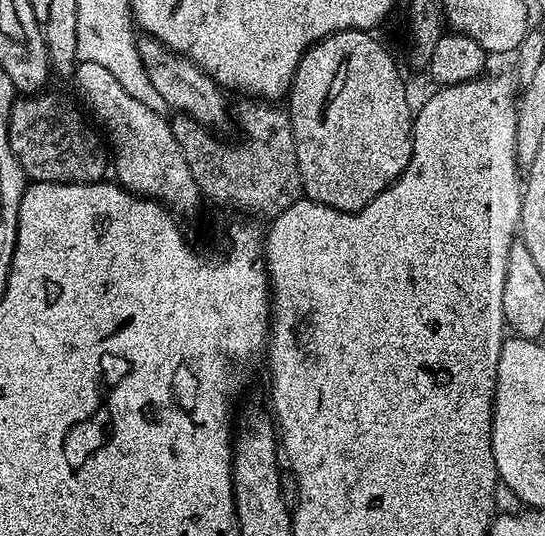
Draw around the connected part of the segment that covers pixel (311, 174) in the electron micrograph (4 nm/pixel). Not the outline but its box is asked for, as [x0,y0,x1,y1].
[287,31,415,211]

